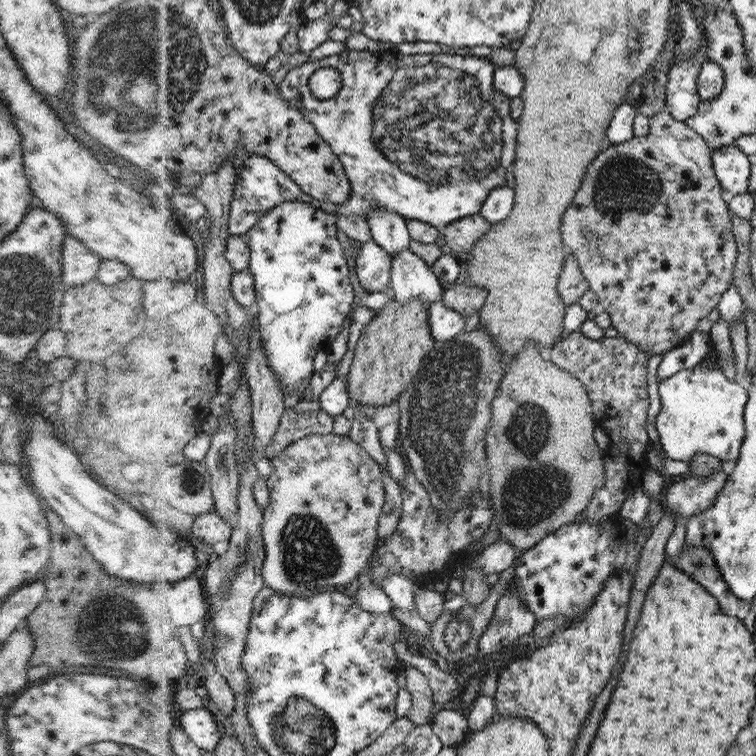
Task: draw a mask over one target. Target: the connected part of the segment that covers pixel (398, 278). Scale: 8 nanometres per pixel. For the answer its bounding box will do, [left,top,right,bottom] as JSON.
[392,249,444,308]

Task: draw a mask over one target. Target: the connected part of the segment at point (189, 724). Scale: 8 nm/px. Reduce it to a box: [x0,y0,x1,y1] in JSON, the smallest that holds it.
[179,706,224,752]

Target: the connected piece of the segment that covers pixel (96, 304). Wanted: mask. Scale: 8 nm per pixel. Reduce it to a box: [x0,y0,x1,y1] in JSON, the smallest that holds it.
[59,276,144,364]

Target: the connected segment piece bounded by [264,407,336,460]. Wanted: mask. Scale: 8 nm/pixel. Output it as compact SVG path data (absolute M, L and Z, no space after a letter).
M290 407L285 411L281 422L281 428L275 436L273 444L267 448L264 456L272 460L288 446L313 434L330 434L334 432L336 420L328 411L299 412L296 407Z

